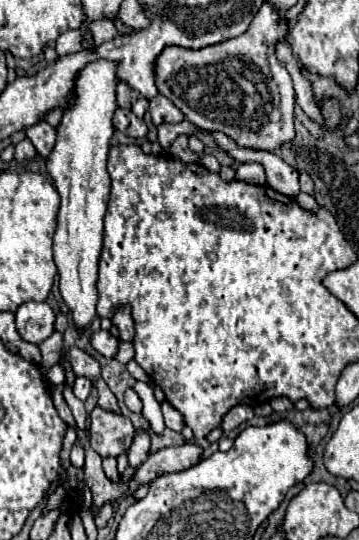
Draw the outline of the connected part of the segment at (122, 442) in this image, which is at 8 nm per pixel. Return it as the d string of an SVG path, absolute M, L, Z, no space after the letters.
M97 406L91 412L91 448L101 456L113 456L117 458L119 454L127 452L131 446L135 428L129 418L123 414L103 410Z

